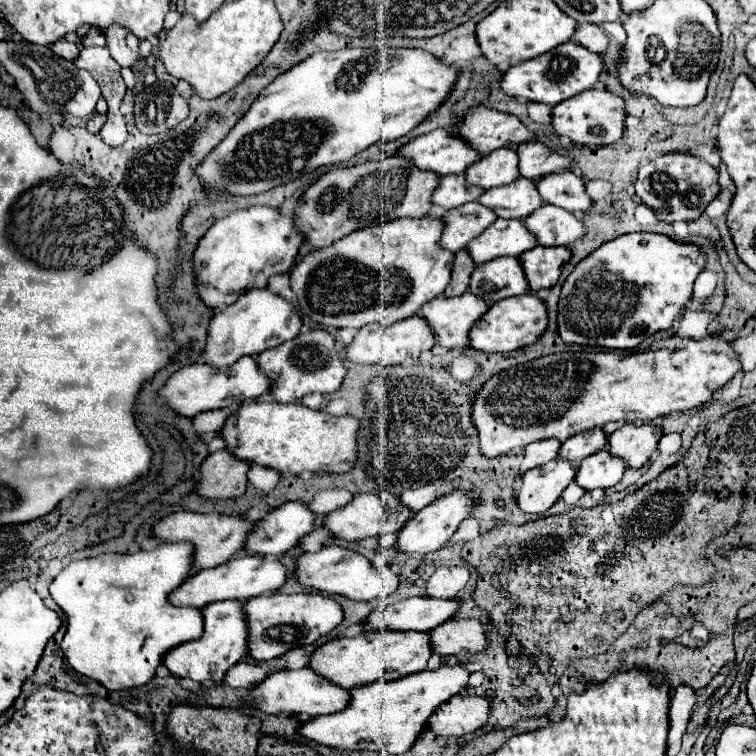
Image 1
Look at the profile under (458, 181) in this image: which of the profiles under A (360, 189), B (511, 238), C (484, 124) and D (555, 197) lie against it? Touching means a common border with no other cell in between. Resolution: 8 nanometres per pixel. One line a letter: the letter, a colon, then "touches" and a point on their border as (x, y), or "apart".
A: touches (434, 190)
B: apart
C: apart
D: apart

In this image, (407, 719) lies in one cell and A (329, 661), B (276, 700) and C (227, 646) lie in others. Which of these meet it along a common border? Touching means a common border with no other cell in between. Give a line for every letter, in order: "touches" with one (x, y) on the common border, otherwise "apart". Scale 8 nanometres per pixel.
A: touches (389, 680)
B: touches (337, 711)
C: apart

